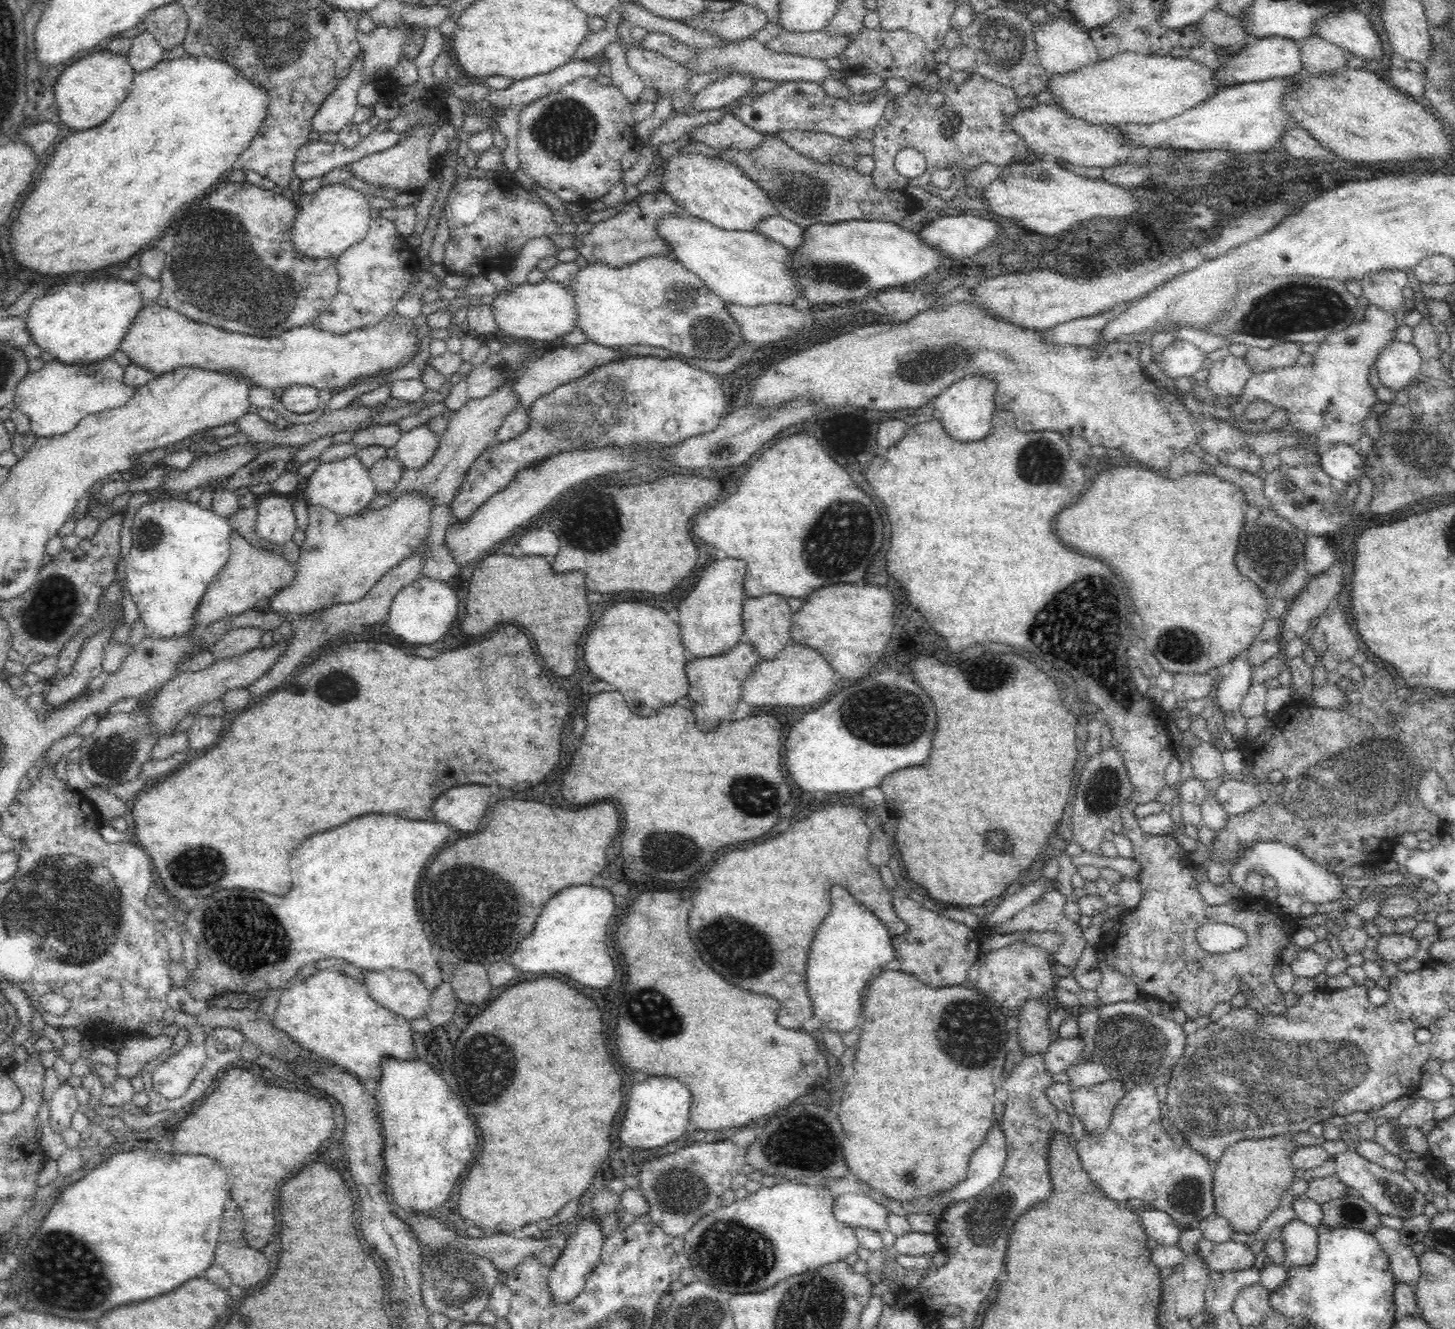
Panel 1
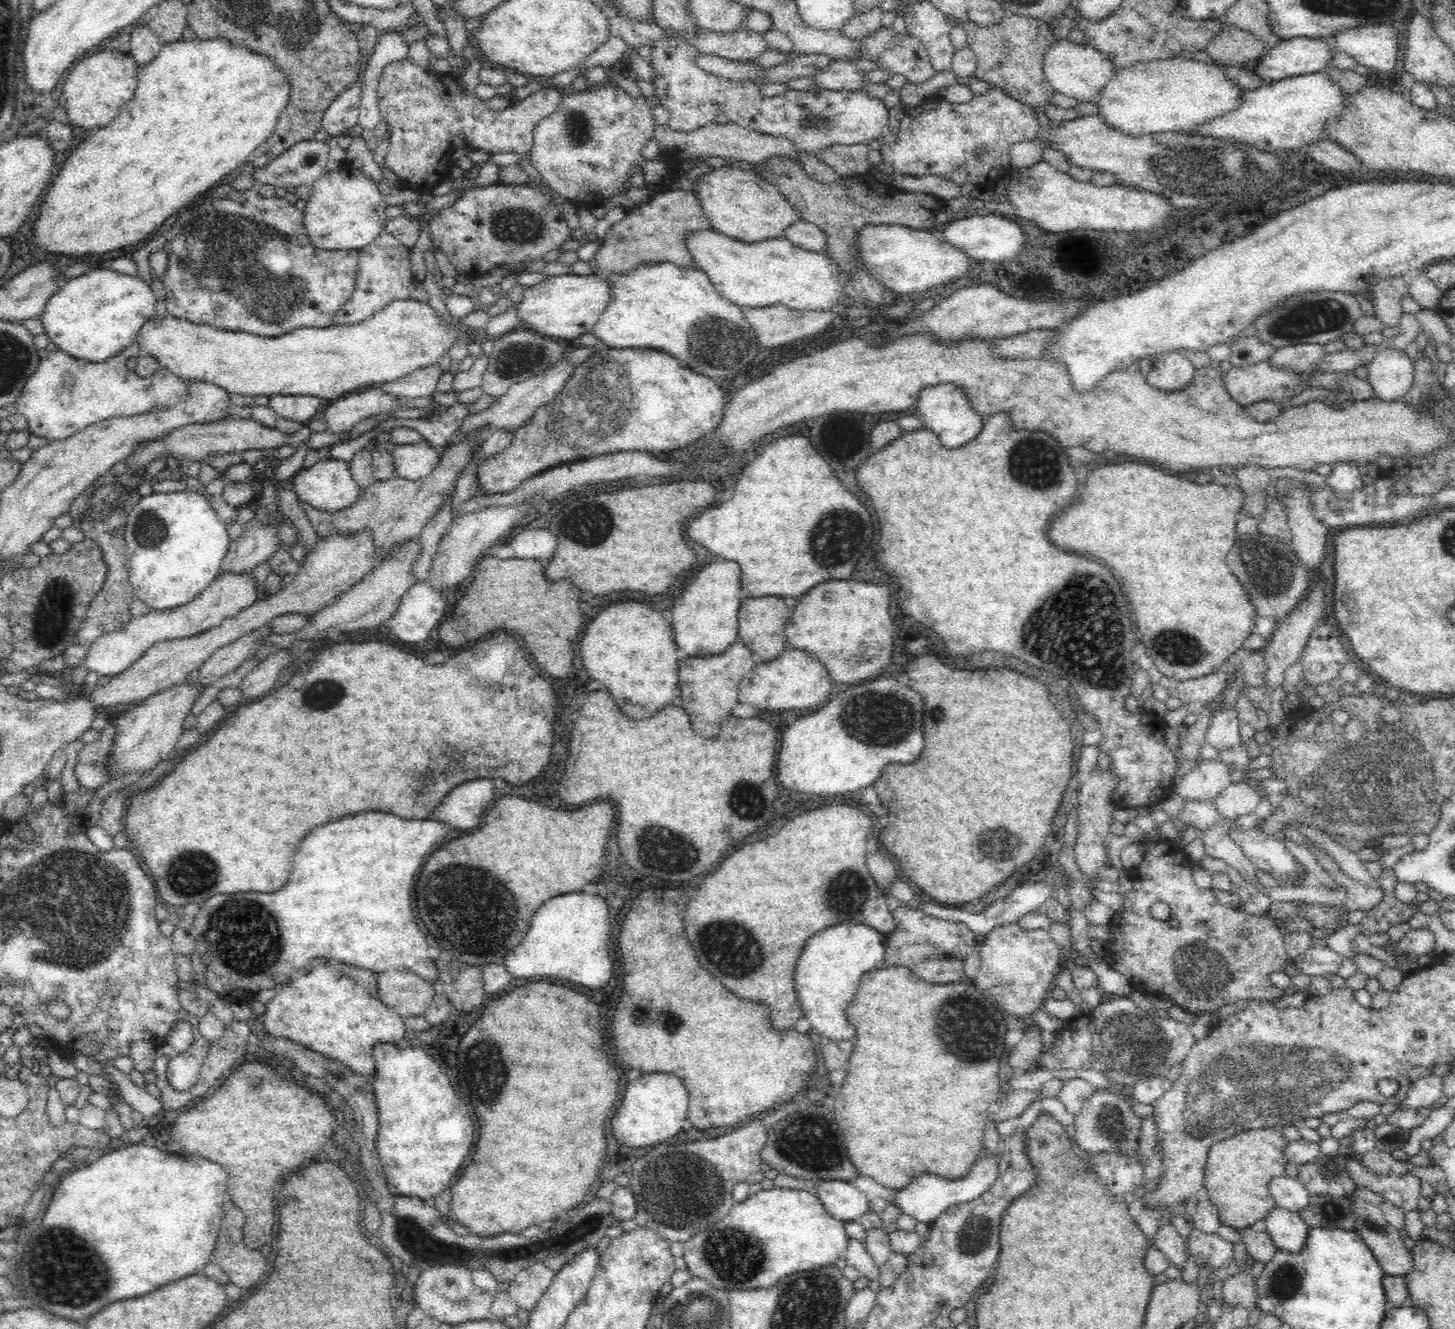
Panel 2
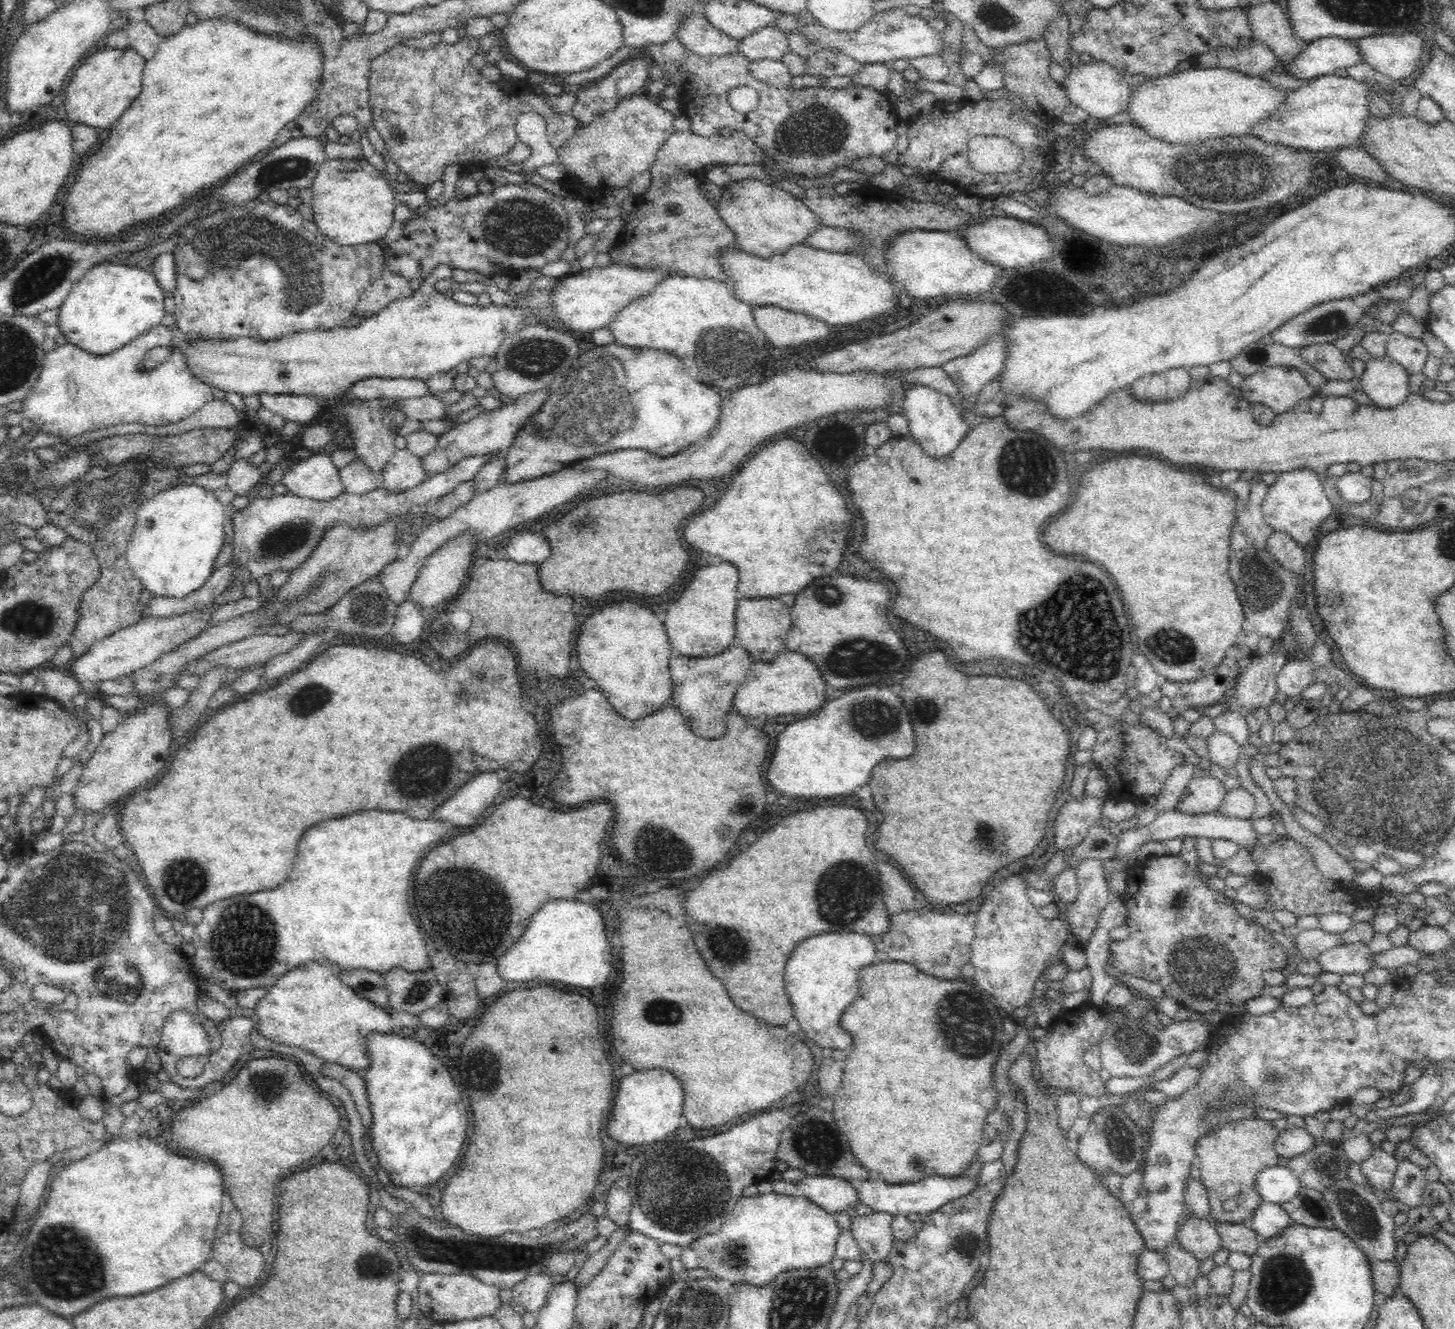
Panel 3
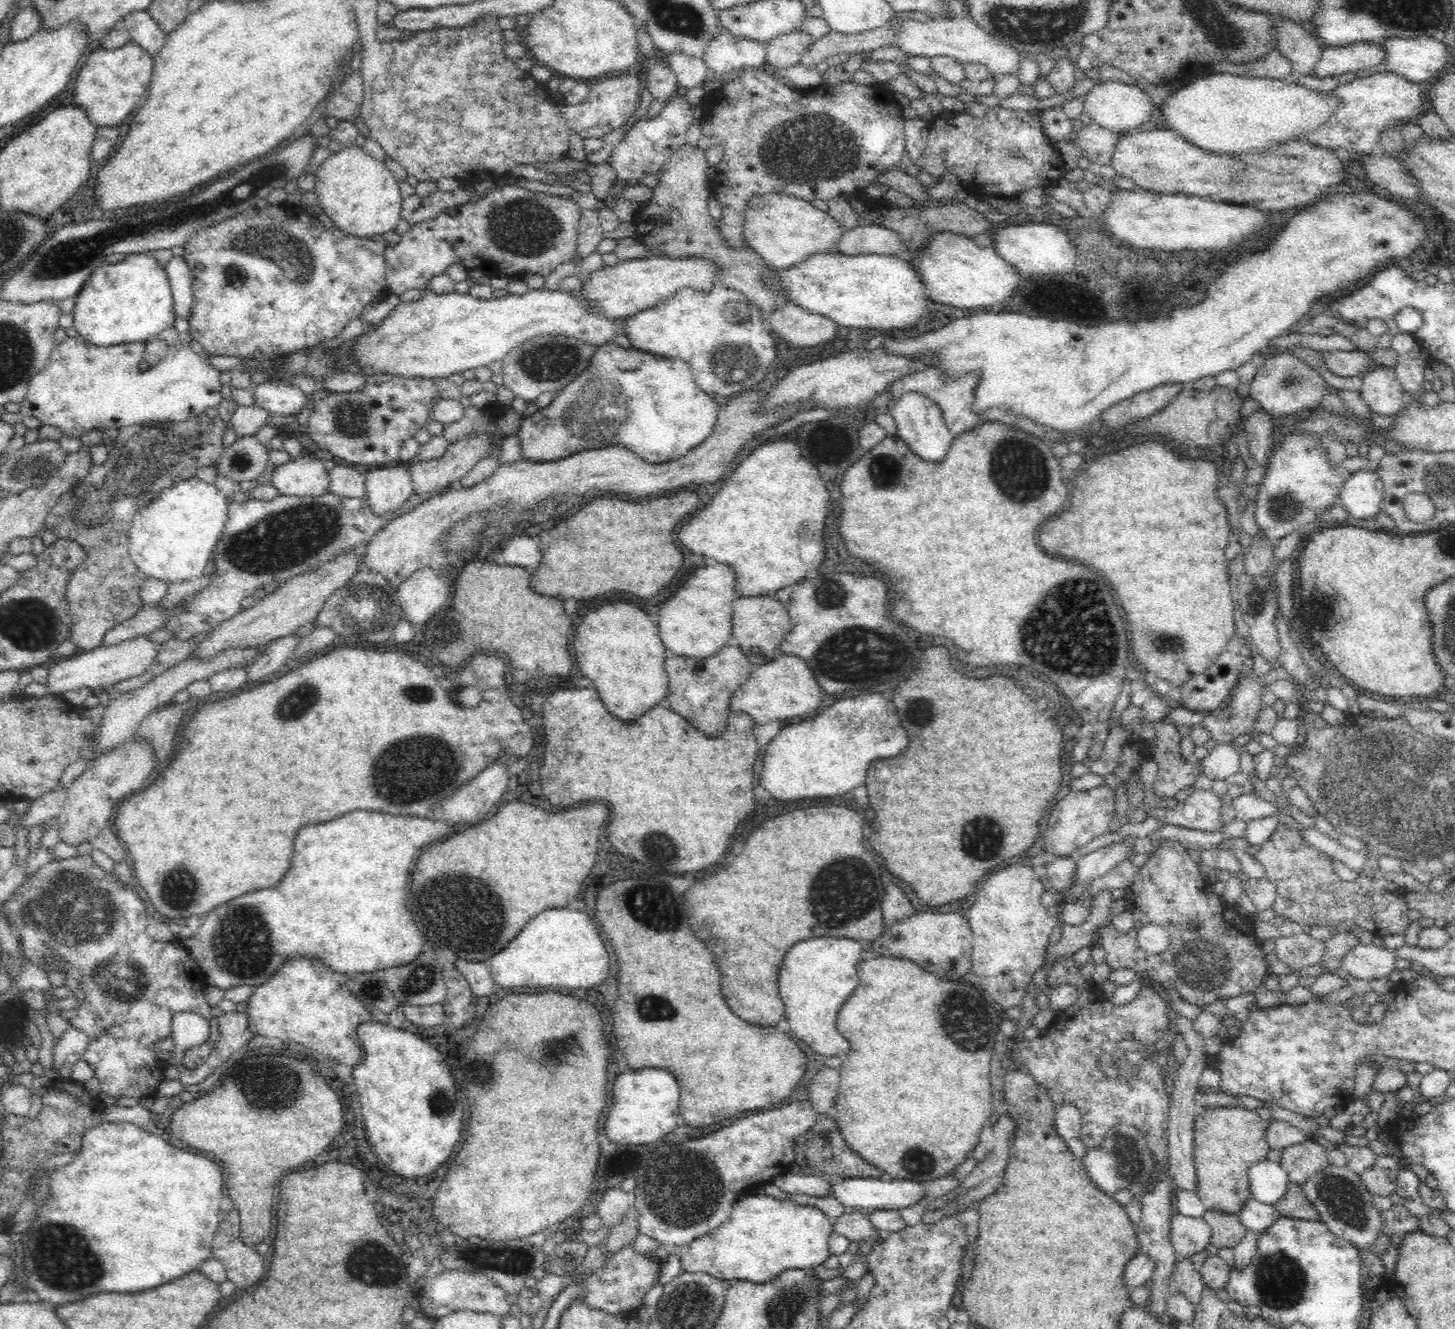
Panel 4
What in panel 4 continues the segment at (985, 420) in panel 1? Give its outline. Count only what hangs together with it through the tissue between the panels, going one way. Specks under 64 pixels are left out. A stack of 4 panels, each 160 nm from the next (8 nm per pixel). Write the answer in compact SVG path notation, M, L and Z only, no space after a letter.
M916 392L903 394L888 407L888 414L896 424L896 435L907 448L926 462L942 462L951 448L955 436L948 431L940 407L926 395Z

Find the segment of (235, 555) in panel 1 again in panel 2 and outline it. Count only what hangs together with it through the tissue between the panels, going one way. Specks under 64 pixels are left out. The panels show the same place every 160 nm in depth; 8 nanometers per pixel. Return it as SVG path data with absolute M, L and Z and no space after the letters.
M250 573L219 574L194 600L182 606L164 610L151 610L144 616L131 617L130 622L120 630L101 634L90 645L82 665L86 671L97 672L99 676L109 676L124 672L157 642L191 637L218 626L225 618L248 608L256 597L256 583Z

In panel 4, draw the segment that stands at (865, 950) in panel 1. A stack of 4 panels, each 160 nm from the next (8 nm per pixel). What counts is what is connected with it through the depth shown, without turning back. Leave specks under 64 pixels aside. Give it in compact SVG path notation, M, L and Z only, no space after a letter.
M810 938L794 944L780 968L778 976L778 990L785 1008L785 1019L790 1026L789 1034L798 1040L804 1041L814 1052L829 1058L842 1056L848 1052L848 1042L837 1030L837 1014L845 1000L850 998L856 986L858 986L857 965L861 960L864 943L850 938Z

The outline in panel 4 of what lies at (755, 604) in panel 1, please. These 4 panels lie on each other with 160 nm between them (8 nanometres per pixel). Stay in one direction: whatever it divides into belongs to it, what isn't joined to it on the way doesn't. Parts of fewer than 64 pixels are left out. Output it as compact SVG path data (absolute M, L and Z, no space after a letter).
M753 596L753 597L740 597L734 602L734 612L732 612L732 636L738 640L734 640L733 644L738 644L742 649L742 652L750 661L750 664L756 664L756 667L760 664L766 664L766 662L772 660L777 654L780 644L786 639L792 628L790 617L787 613L787 607L785 607L779 600L776 600L770 596Z

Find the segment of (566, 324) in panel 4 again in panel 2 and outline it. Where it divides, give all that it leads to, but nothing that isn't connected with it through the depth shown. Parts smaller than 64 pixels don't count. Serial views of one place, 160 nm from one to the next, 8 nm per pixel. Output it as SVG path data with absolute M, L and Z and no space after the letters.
M406 298L404 300L392 300L382 310L378 310L374 316L366 318L358 324L351 325L330 325L326 328L312 328L312 327L300 327L289 331L286 334L281 334L276 337L258 336L257 334L250 334L242 331L227 331L220 330L210 325L197 325L190 321L186 321L183 318L174 318L166 316L161 318L159 316L152 317L146 324L140 329L137 334L137 341L140 345L142 354L149 354L156 358L160 363L161 368L167 368L170 372L173 372L176 376L183 378L186 381L204 381L210 384L216 385L224 389L227 393L240 394L242 396L274 396L274 395L304 395L313 396L318 398L335 400L348 393L351 393L356 388L372 384L372 382L394 382L398 380L400 376L406 376L415 370L432 366L437 364L444 355L449 354L453 348L454 343L457 341L465 342L466 344L481 342L487 337L484 332L478 332L478 334L472 334L469 331L468 326L463 326L459 319L447 322L441 316L438 315L435 309L433 309L428 302Z

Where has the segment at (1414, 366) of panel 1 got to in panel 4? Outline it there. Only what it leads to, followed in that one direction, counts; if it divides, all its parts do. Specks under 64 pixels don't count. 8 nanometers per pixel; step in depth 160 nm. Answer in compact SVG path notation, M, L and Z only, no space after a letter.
M1379 367L1362 376L1362 400L1380 416L1395 417L1402 410L1404 389L1397 379L1395 369Z

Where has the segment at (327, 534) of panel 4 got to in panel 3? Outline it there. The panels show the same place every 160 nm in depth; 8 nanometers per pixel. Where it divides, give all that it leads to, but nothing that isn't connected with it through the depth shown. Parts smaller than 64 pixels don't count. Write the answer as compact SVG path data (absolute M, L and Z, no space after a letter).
M506 452L486 454L486 456L474 456L465 458L457 465L451 466L444 472L427 476L418 486L401 493L388 493L388 491L375 490L357 495L354 493L338 494L332 500L312 500L302 498L290 492L273 494L268 498L252 497L249 505L242 510L235 510L231 516L234 535L232 559L234 565L232 580L228 582L226 591L231 591L235 586L246 586L254 580L258 580L265 574L272 574L276 570L292 572L303 562L312 556L313 550L322 540L327 528L344 523L352 529L364 529L378 526L384 521L407 515L420 507L449 495L458 484L473 480L476 473L492 460L494 456L504 458Z

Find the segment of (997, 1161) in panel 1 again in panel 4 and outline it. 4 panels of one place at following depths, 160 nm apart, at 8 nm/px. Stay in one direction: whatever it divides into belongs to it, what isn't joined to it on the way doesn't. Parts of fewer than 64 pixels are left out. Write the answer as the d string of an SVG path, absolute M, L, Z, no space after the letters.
M831 1177L830 1194L835 1196L844 1208L878 1208L900 1210L914 1204L924 1196L924 1185L915 1181L874 1178Z

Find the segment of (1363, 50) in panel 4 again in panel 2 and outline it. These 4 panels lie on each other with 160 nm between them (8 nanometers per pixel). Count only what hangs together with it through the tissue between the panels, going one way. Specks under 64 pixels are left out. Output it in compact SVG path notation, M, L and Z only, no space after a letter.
M1318 37L1289 38L1267 50L1252 70L1266 85L1284 78L1324 73L1335 50Z

